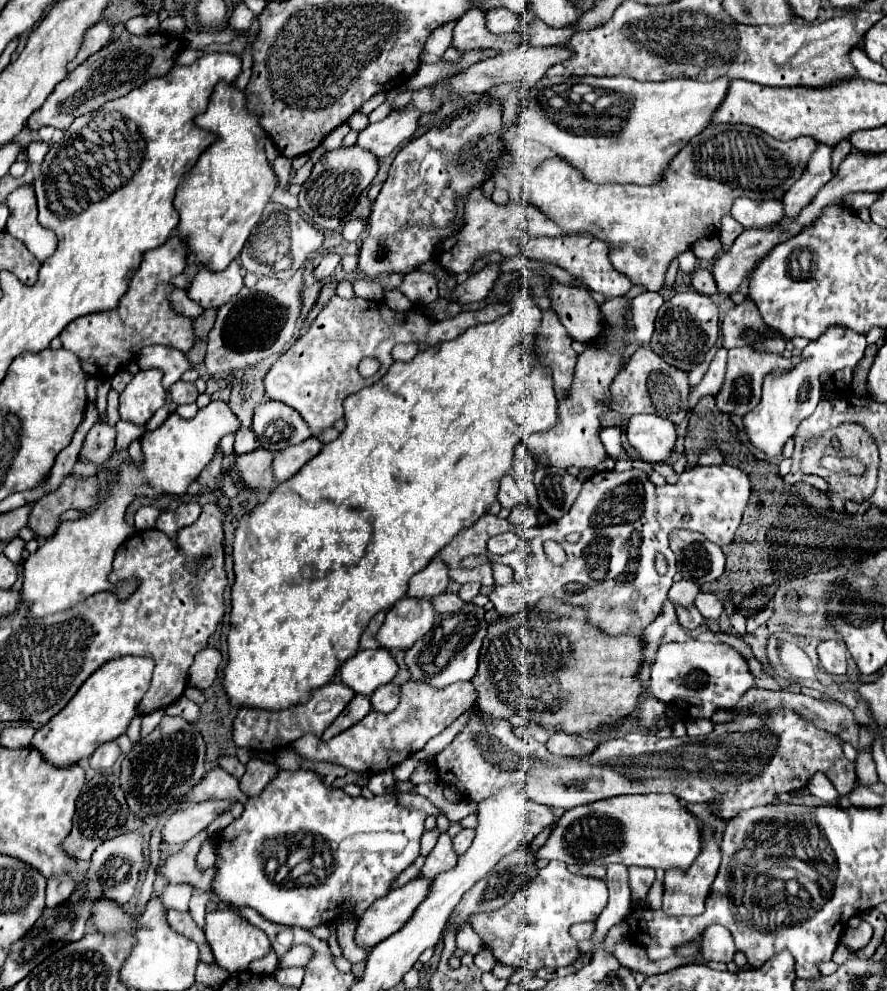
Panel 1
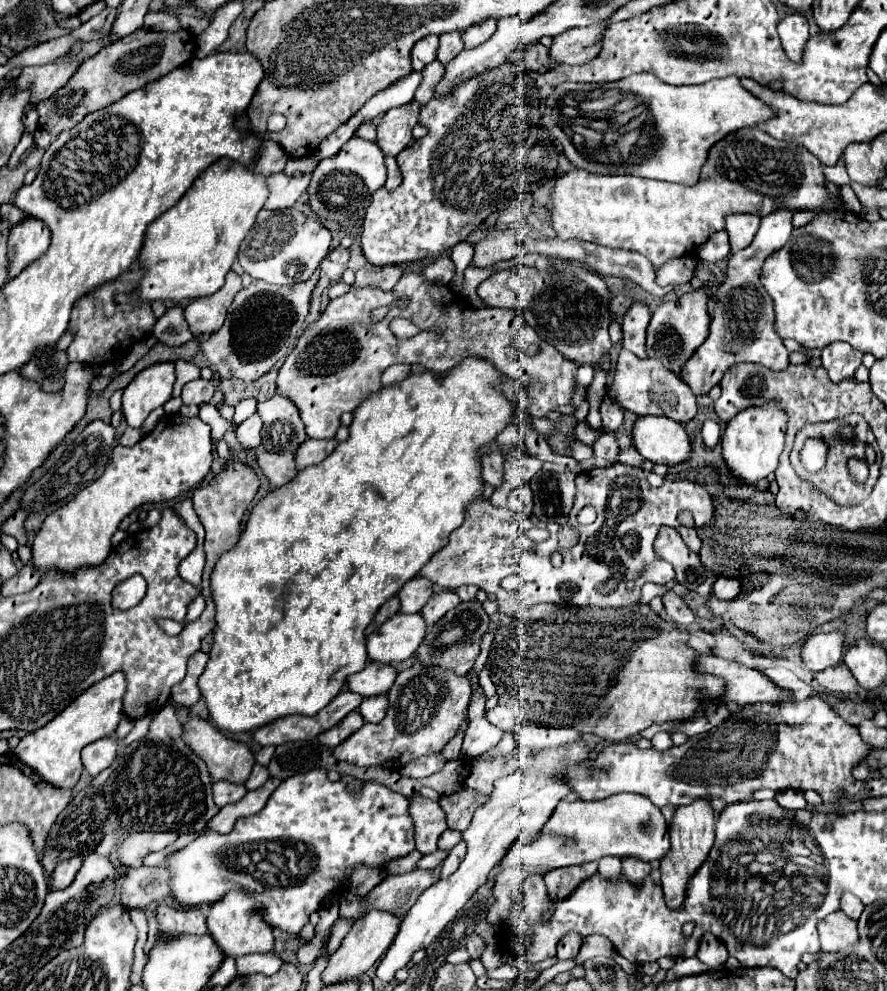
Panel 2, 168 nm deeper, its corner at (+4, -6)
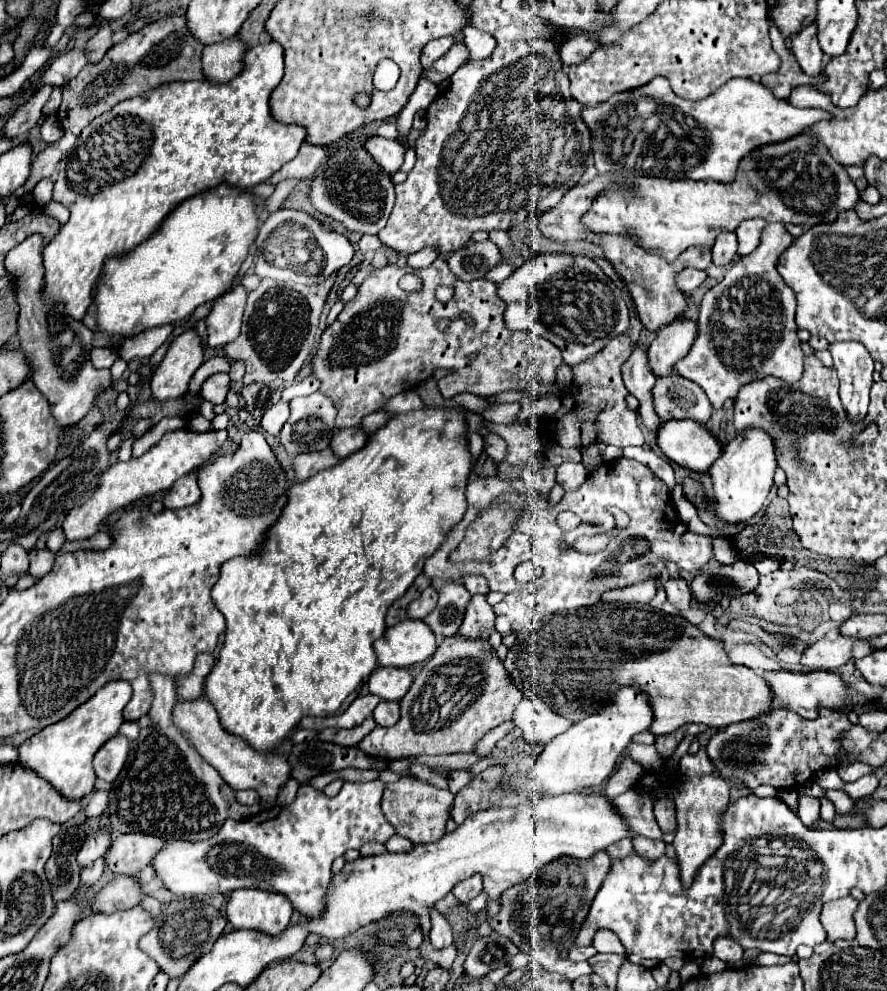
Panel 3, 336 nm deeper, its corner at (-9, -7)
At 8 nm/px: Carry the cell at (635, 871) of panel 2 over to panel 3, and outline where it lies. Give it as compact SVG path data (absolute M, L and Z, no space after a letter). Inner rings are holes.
M638 836L632 840L632 846L634 846L634 852L642 858L646 858L648 862L654 862L658 860L660 856L664 856L664 850L666 850L666 844L662 840L650 840L646 836Z

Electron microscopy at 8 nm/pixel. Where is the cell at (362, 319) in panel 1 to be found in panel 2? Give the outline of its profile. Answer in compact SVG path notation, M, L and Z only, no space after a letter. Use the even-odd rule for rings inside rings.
M409 271L409 273L405 273L405 275L397 281L397 285L395 285L395 297L393 297L393 291L391 291L391 293L385 293L385 291L381 291L381 289L365 287L365 289L349 289L345 295L341 295L341 297L329 301L329 305L327 305L327 309L321 313L321 317L319 317L311 327L307 327L307 329L303 331L303 335L301 335L299 341L297 341L297 347L295 347L293 353L287 357L287 361L283 363L283 367L279 369L277 389L279 389L281 395L289 397L289 399L299 407L301 419L305 421L305 429L307 429L307 435L309 435L309 437L313 437L313 439L329 439L329 437L335 437L335 433L337 433L337 429L339 429L339 425L341 425L341 415L347 413L347 411L355 411L355 409L359 407L359 403L363 403L369 395L377 393L377 391L381 389L381 373L383 373L389 365L393 365L393 363L419 363L419 365L427 367L431 373L435 373L437 377L441 377L443 373L447 373L449 369L453 369L457 363L461 363L465 357L481 357L481 359L489 361L489 363L501 373L501 377L503 377L501 389L505 391L507 397L515 397L517 393L529 391L529 389L531 389L531 397L529 397L529 401L527 401L527 409L531 411L533 417L545 417L549 411L553 411L553 407L557 407L557 405L569 405L569 399L571 399L571 393L573 393L573 375L575 375L575 371L577 371L577 365L571 365L571 361L565 361L565 357L561 357L561 353L557 353L557 349L553 349L553 345L549 345L547 341L539 339L537 333L521 321L521 317L519 317L519 313L517 313L515 309L497 309L497 307L481 307L481 309L471 309L471 307L467 307L467 309L463 309L463 305L459 303L459 293L451 291L447 285L437 285L437 283L427 281L427 279L423 277L423 273L419 273L419 271ZM399 295L407 295L407 297L411 299L407 309L389 307L389 303L391 303L395 297L399 297ZM379 307L389 307L389 311L387 311L387 315L385 315L381 321L373 321L373 319L371 319L371 313L373 313L375 309L379 309ZM399 315L405 317L405 319L409 319L411 323L415 323L415 325L421 329L419 335L415 335L415 337L411 337L411 339L403 339L403 341L397 339L397 337L391 333L391 329L389 329L389 321L391 321L393 317L399 317ZM529 345L537 345L537 349L539 349L537 355L527 355L527 353L525 353L525 347L529 347Z

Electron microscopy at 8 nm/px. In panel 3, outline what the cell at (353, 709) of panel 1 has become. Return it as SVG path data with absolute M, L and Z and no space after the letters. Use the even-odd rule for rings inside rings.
M366 718L366 722L362 722L362 726L354 726L350 730L334 730L334 728L326 728L322 730L318 736L324 742L334 742L340 746L356 746L366 734L370 734L376 728L374 718Z

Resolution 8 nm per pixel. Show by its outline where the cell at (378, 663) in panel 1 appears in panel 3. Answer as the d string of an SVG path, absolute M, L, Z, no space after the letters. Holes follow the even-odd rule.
M376 668L368 678L368 688L382 700L402 700L412 684L412 674L406 668Z

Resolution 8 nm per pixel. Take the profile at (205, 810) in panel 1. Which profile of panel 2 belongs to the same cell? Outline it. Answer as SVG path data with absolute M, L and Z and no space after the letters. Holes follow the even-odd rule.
M131 833L117 849L117 859L123 867L139 867L143 857L151 851L163 851L175 843L177 833Z

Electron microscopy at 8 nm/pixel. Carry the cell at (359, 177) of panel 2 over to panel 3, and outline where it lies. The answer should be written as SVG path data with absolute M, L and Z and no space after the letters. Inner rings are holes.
M372 136L364 142L364 150L390 176L394 176L404 162L404 146L396 140L386 140L386 138L380 138L380 136Z

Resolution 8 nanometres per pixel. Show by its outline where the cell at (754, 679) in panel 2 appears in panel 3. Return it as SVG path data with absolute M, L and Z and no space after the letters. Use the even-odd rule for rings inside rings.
M778 670L778 672L766 672L766 682L772 690L772 696L778 706L784 710L790 710L806 720L814 720L818 716L820 708L840 708L850 704L864 704L868 702L866 696L858 694L856 690L848 688L838 674L834 672L790 672L790 670Z

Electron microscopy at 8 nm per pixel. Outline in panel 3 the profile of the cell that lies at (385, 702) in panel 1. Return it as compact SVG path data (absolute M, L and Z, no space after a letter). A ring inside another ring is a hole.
M382 700L376 708L374 708L374 720L378 726L394 726L394 722L398 722L400 718L400 704L398 702L386 702Z

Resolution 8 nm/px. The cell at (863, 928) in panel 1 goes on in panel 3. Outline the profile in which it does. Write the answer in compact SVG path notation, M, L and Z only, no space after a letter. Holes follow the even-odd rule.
M852 896L824 904L820 920L822 920L822 926L828 932L830 942L854 938L854 932L856 932L854 910L856 908L858 908L858 902Z

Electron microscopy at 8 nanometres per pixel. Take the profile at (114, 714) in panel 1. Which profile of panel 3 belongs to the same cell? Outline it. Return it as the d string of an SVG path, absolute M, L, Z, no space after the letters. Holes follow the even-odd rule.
M114 680L102 686L94 698L78 706L70 718L64 718L62 722L56 722L52 726L46 726L32 738L28 738L20 748L20 764L32 768L38 776L42 776L46 782L50 782L60 794L64 794L70 800L84 798L94 790L94 754L100 750L102 744L106 744L112 736L118 734L124 718L122 710L132 698L132 688L126 680Z

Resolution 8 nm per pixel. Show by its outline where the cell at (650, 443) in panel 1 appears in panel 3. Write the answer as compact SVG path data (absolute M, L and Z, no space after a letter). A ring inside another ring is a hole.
M670 420L658 428L658 446L662 454L678 466L706 472L720 456L720 442L708 428L694 420Z

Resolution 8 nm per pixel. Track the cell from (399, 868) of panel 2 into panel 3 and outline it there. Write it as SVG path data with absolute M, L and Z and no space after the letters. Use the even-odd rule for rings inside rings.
M392 836L388 842L386 842L386 850L396 854L396 852L410 852L414 848L414 844L406 838L400 838L400 836Z

